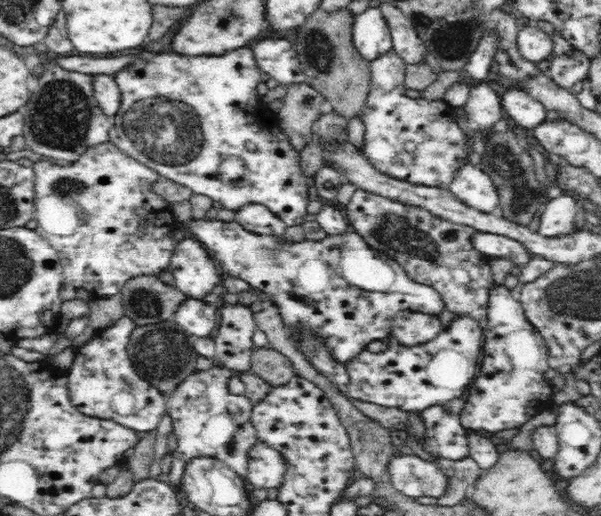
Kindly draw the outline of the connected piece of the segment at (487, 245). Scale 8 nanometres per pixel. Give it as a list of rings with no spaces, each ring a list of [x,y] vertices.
[[[481,232],[479,237],[475,237],[474,244],[481,253],[486,253],[491,258],[509,259],[521,269],[535,257],[535,254],[531,253],[520,241],[503,235]]]

